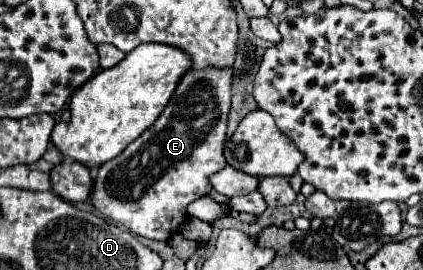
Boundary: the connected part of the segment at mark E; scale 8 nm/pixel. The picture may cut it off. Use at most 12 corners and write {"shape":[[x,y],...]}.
{"shape":[[188,71],[90,201],[148,239],[226,167],[232,71]]}

